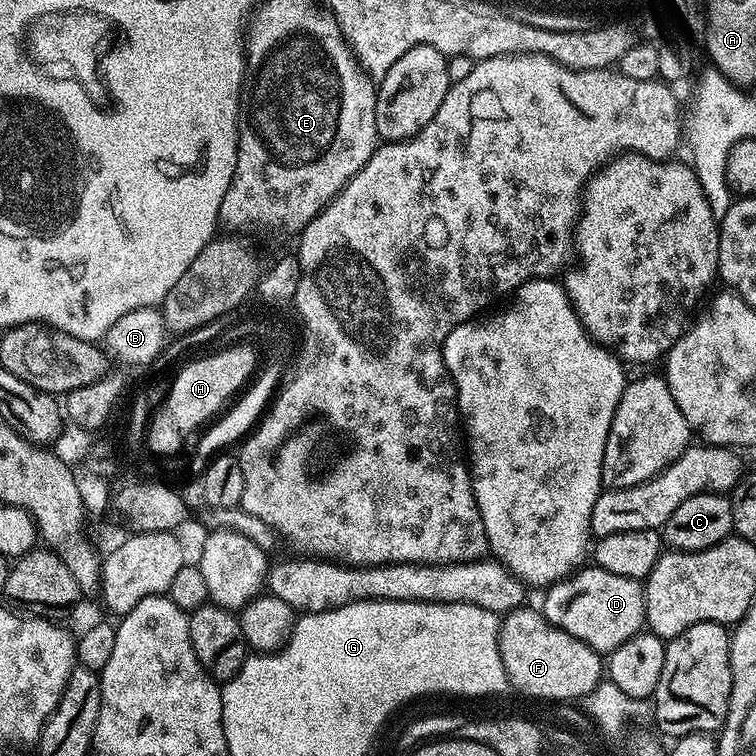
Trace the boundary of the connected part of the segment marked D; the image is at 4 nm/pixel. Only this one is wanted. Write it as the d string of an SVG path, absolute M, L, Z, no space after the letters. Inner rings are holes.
M584 566L572 573L567 580L552 585L543 593L542 611L553 628L561 628L566 634L586 642L594 651L611 654L630 638L634 638L645 627L644 619L644 586L641 581L622 578L618 574L610 574L595 566Z

